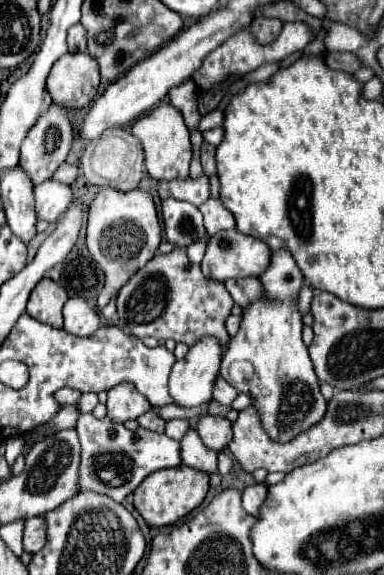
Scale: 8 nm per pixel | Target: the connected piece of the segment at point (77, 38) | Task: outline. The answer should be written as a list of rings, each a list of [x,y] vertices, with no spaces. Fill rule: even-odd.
[[[72,25],[70,33],[68,33],[68,51],[78,53],[78,51],[86,51],[86,29],[82,29],[82,25]]]

